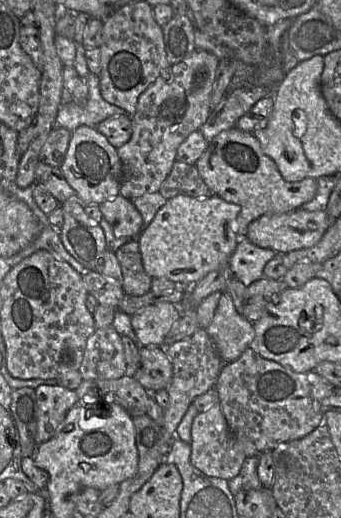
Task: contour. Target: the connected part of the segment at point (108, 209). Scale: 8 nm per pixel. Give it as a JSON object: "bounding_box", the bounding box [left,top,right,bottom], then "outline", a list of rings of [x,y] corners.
{"bounding_box":[99,195,143,240],"outline":[[[118,195],[100,204],[99,209],[116,238],[138,240],[143,230],[143,219],[130,200]]]}

